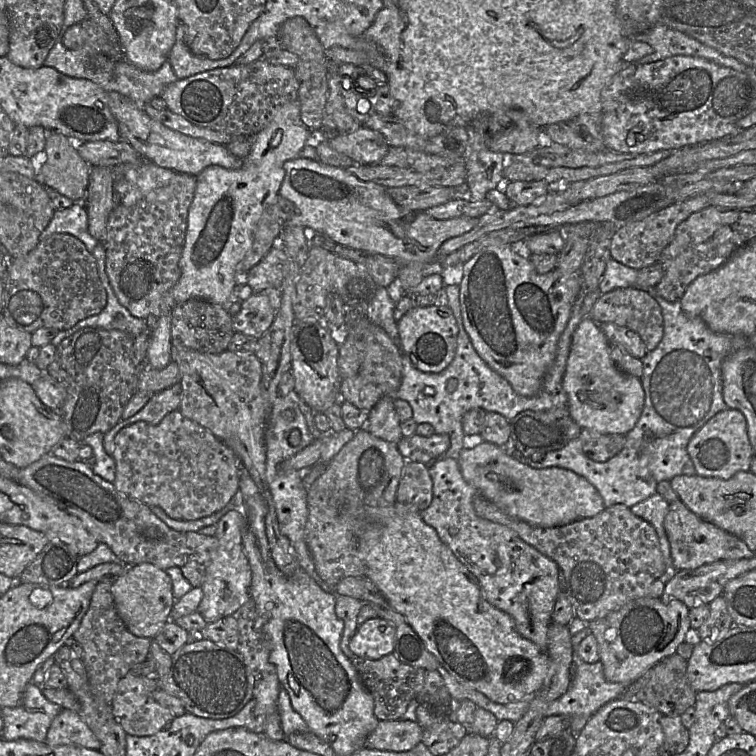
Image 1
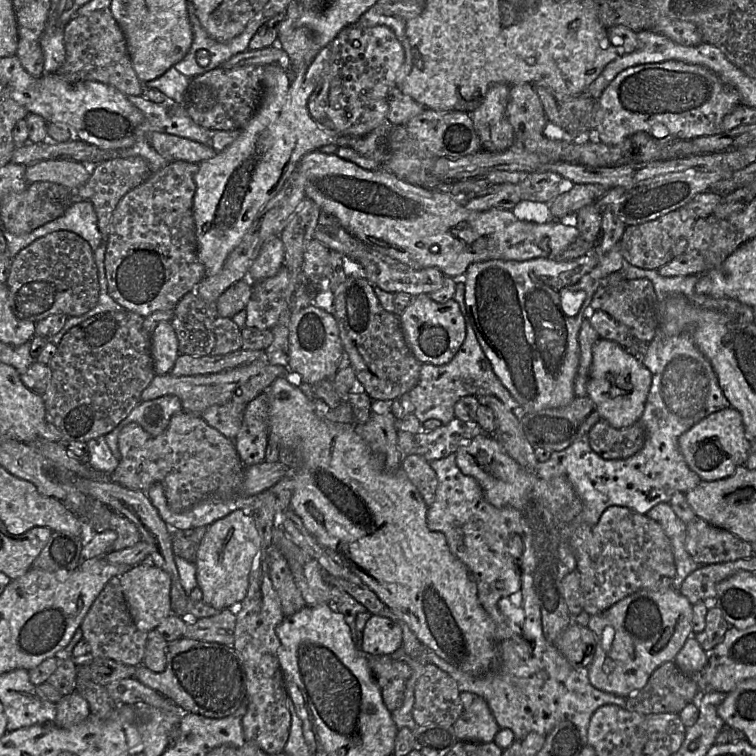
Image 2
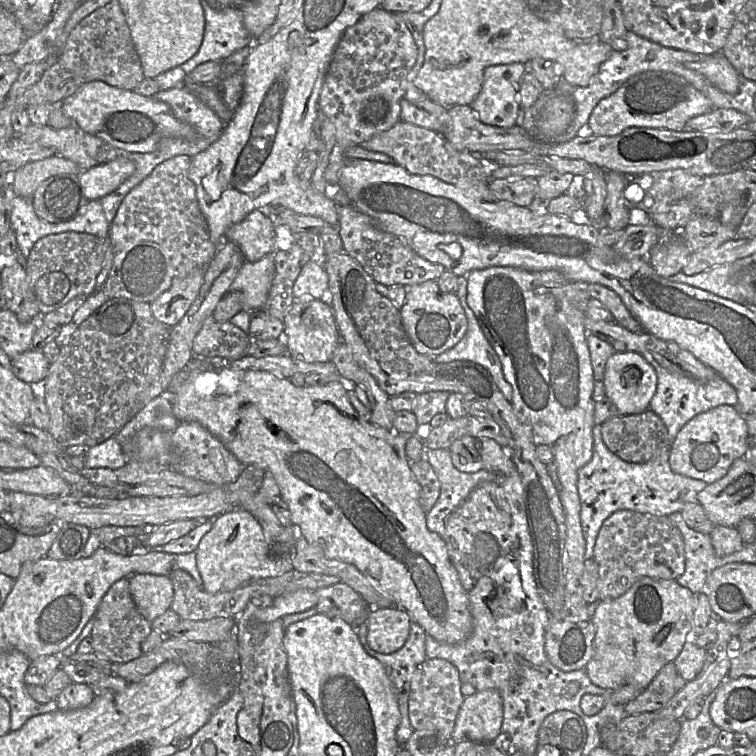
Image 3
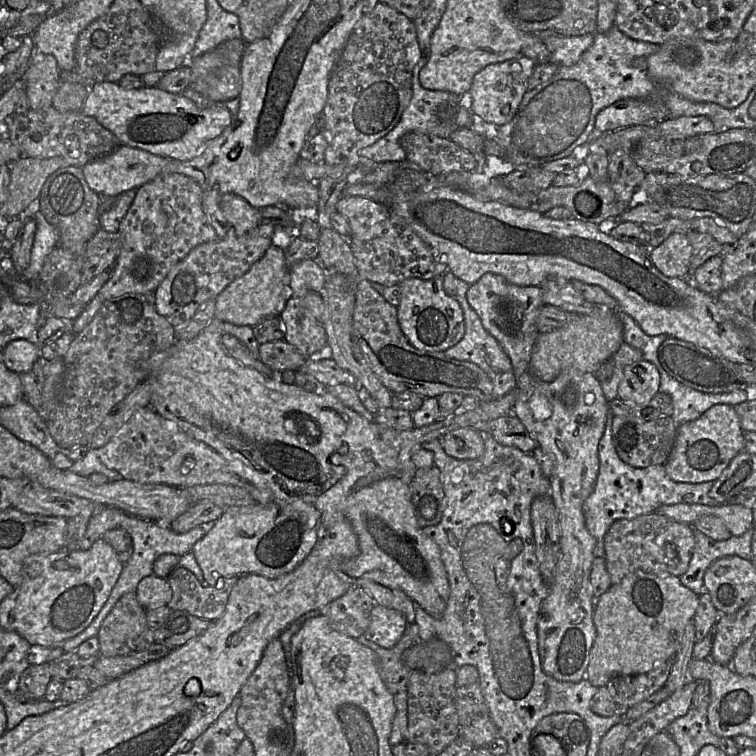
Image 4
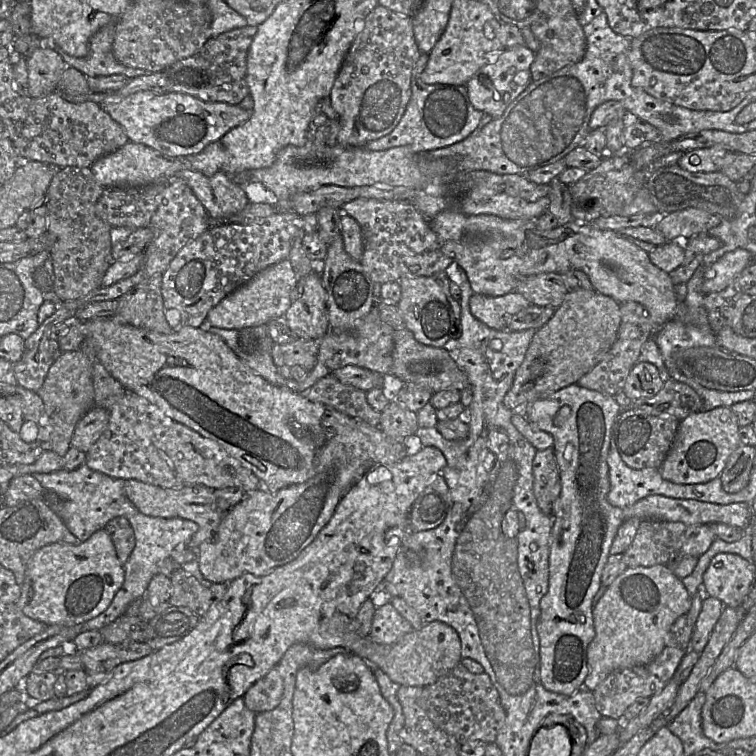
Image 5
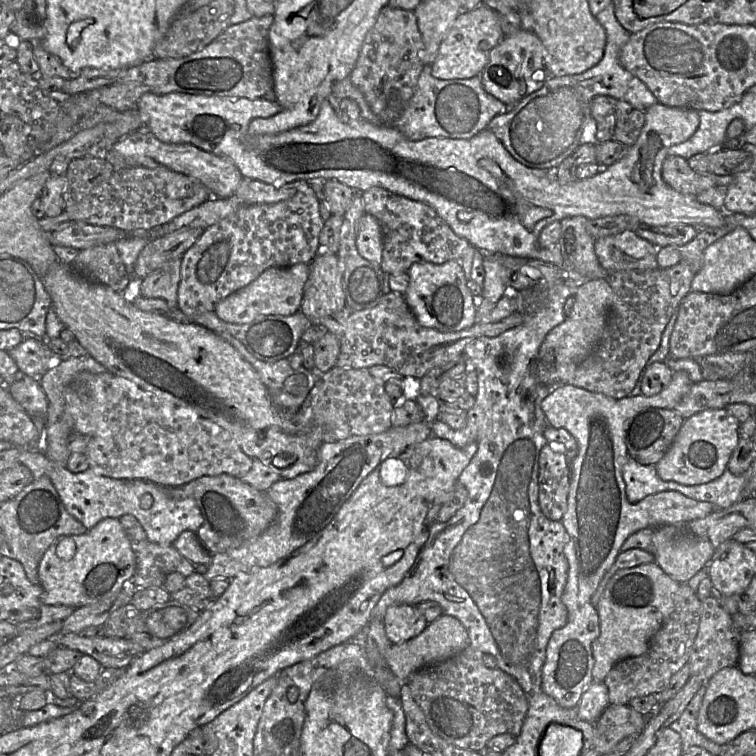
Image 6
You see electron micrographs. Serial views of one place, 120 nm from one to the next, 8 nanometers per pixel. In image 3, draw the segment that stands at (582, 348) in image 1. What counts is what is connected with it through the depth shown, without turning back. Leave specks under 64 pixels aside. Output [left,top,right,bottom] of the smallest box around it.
[603,352,657,415]

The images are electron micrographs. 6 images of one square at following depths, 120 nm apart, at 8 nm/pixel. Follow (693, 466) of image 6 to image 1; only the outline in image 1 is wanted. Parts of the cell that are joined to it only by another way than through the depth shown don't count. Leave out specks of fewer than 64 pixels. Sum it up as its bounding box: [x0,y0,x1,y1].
[687,408,754,480]

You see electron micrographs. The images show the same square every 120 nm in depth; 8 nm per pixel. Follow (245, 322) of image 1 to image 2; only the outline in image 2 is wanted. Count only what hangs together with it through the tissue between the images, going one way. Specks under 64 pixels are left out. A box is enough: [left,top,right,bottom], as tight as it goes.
[246,266,295,329]

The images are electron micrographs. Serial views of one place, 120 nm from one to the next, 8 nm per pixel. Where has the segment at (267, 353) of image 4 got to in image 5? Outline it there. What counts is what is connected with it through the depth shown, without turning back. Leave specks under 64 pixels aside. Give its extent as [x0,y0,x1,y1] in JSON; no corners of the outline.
[271,338,319,371]

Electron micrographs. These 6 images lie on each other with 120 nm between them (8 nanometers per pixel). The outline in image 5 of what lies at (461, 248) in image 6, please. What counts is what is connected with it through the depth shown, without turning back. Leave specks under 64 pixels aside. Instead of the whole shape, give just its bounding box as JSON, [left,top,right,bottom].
[341,198,453,283]

